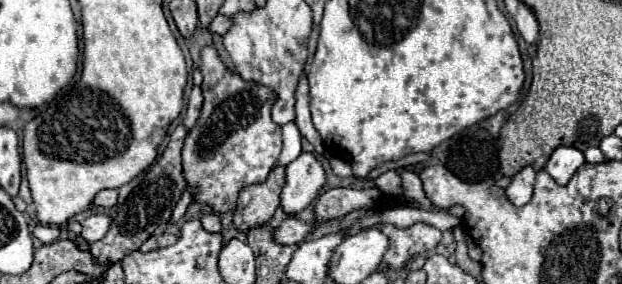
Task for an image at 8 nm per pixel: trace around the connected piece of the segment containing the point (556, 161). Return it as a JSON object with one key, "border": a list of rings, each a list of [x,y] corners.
{"border":[[[561,146],[551,154],[549,162],[545,164],[545,172],[549,172],[557,184],[565,186],[571,180],[571,176],[579,170],[579,166],[583,164],[585,164],[583,152],[571,146]]]}

